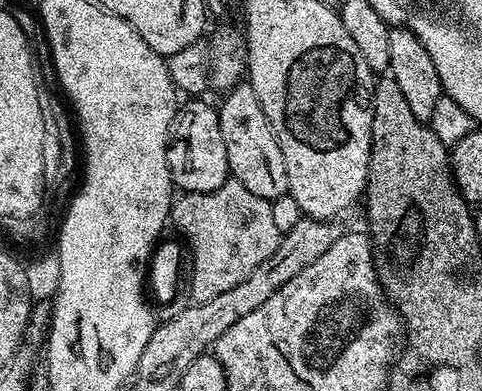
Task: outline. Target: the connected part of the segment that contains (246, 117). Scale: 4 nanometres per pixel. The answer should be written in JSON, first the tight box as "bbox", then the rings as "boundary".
{"bbox":[217,81,289,201],"boundary":[[[242,81],[222,99],[225,100],[219,103],[217,116],[219,130],[223,133],[223,146],[227,149],[230,176],[237,179],[239,185],[244,185],[250,193],[255,193],[255,197],[272,201],[289,194],[283,149],[279,149],[271,121],[267,121],[267,113],[263,113],[263,105],[259,105],[259,97],[255,97],[253,86]]]}

